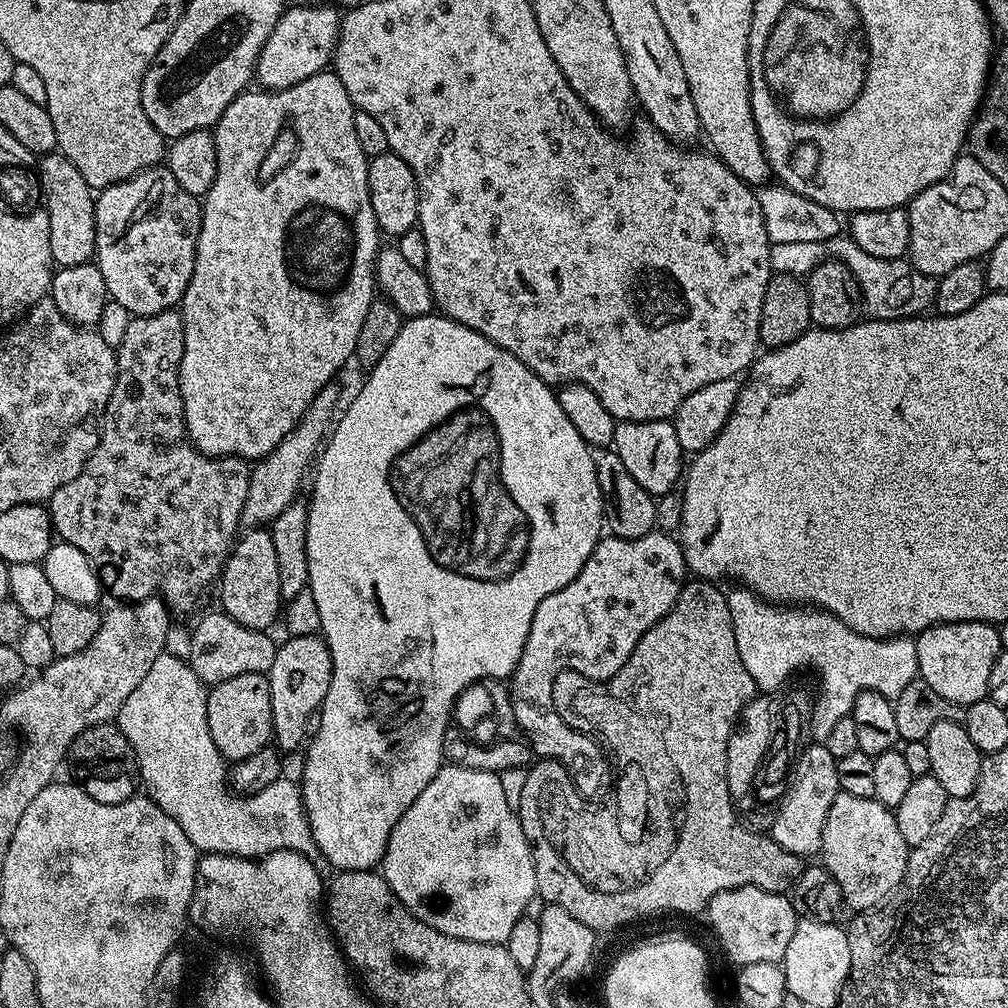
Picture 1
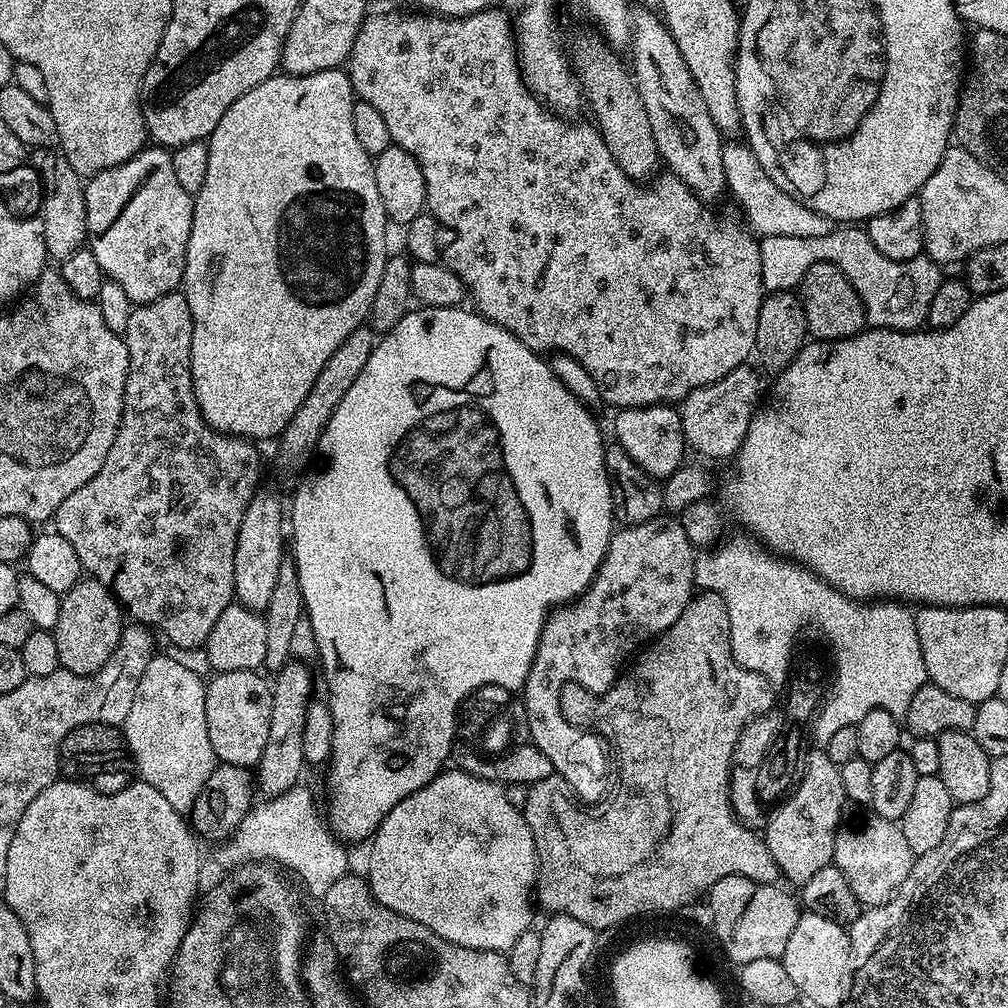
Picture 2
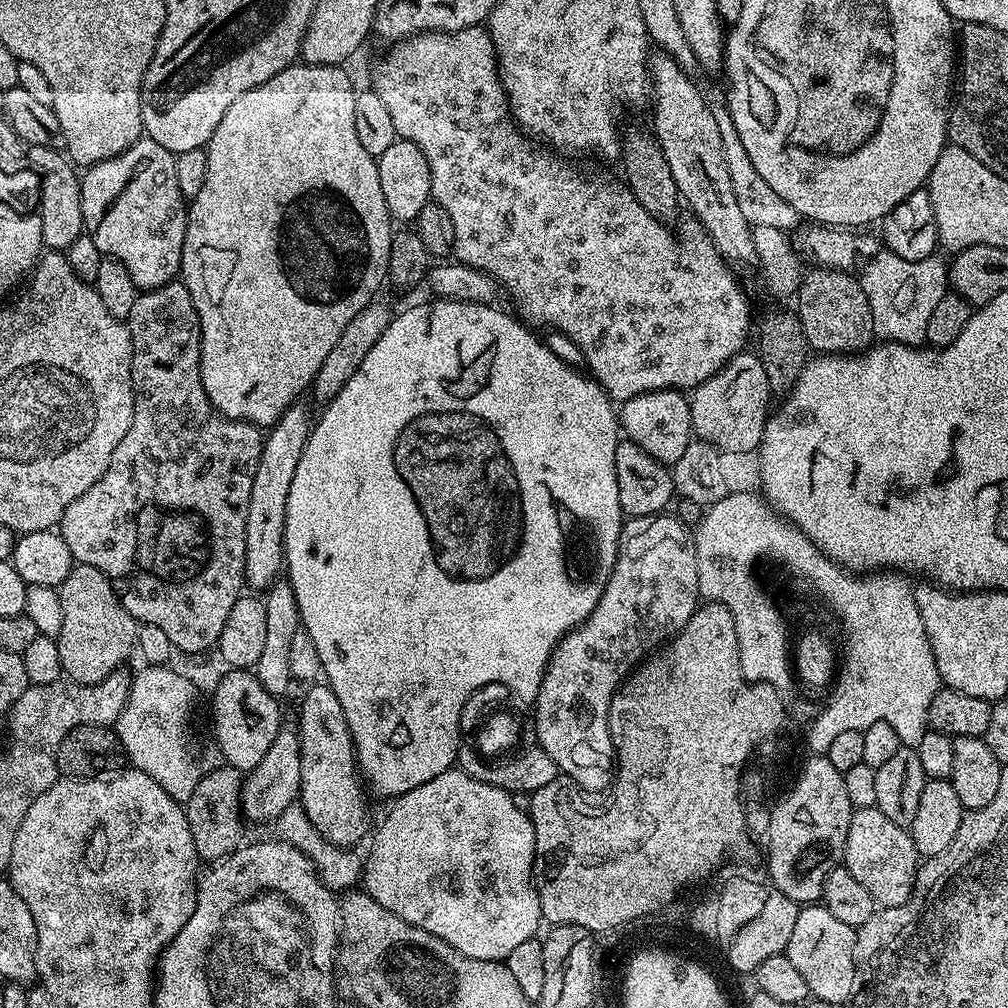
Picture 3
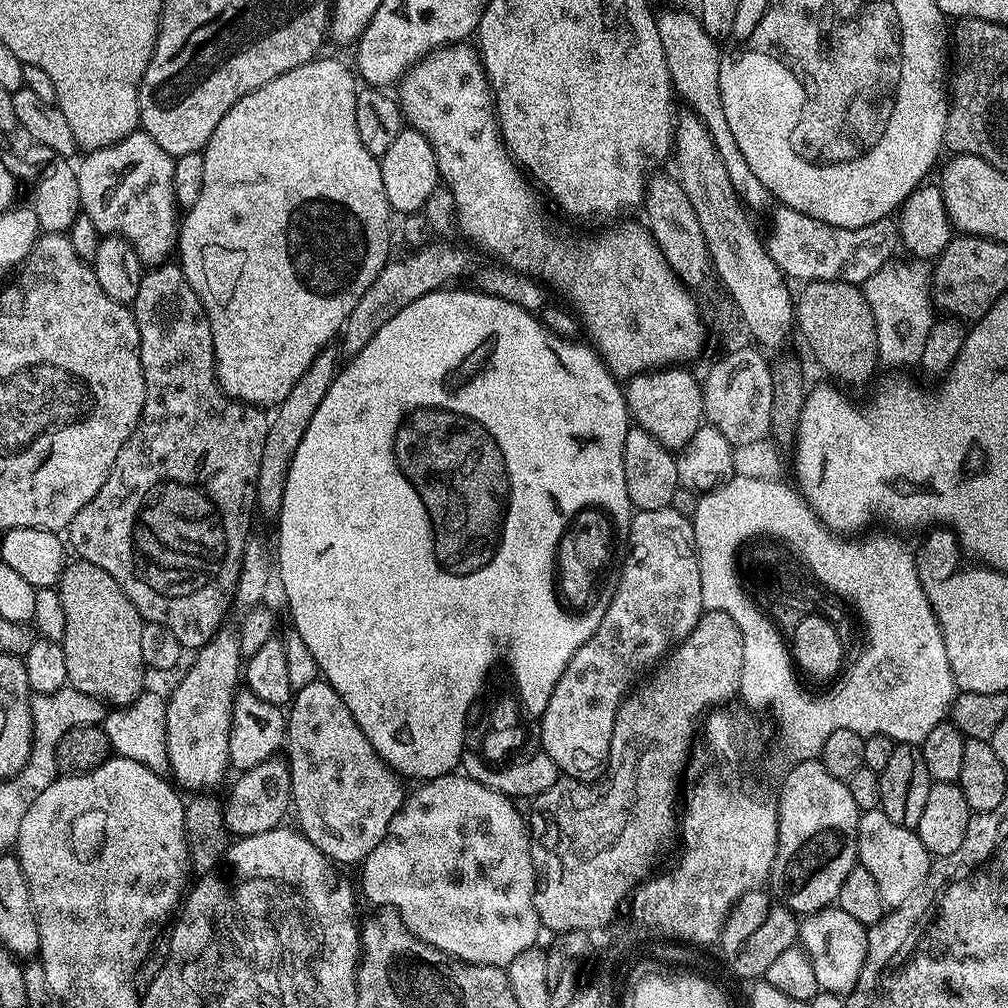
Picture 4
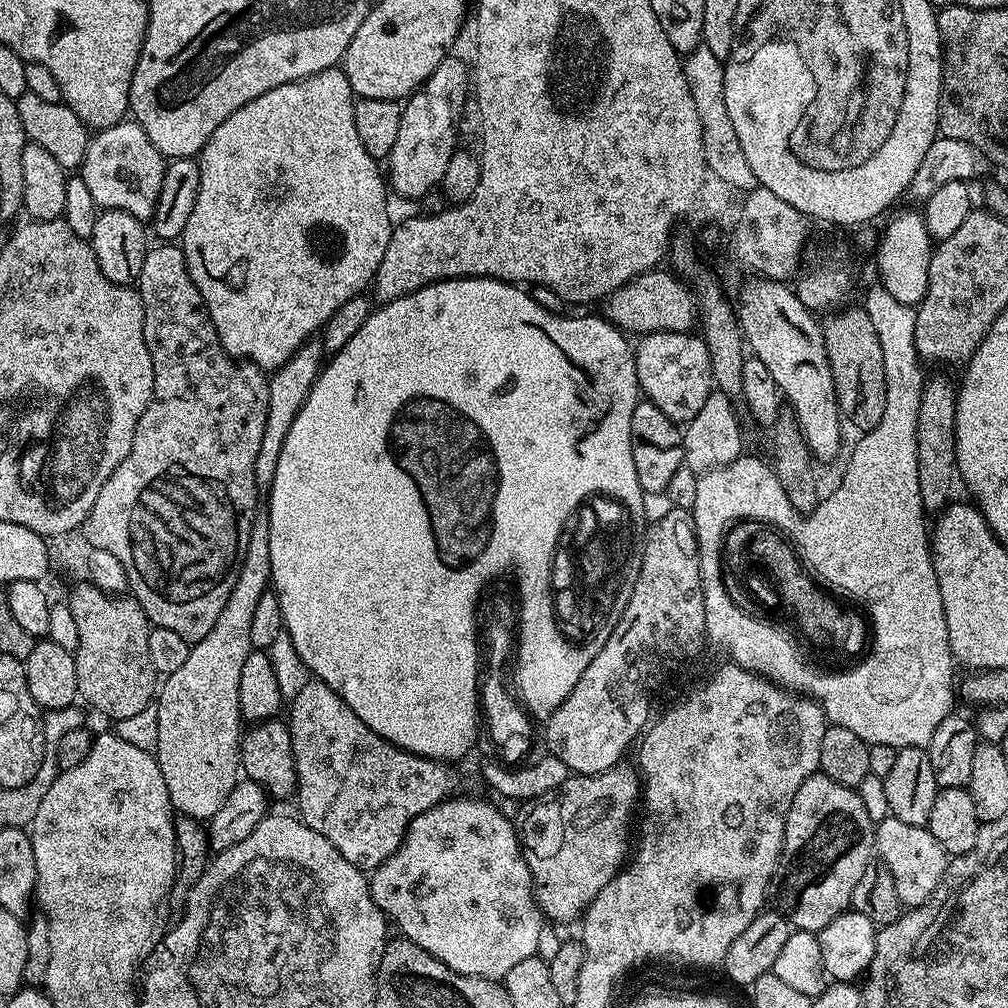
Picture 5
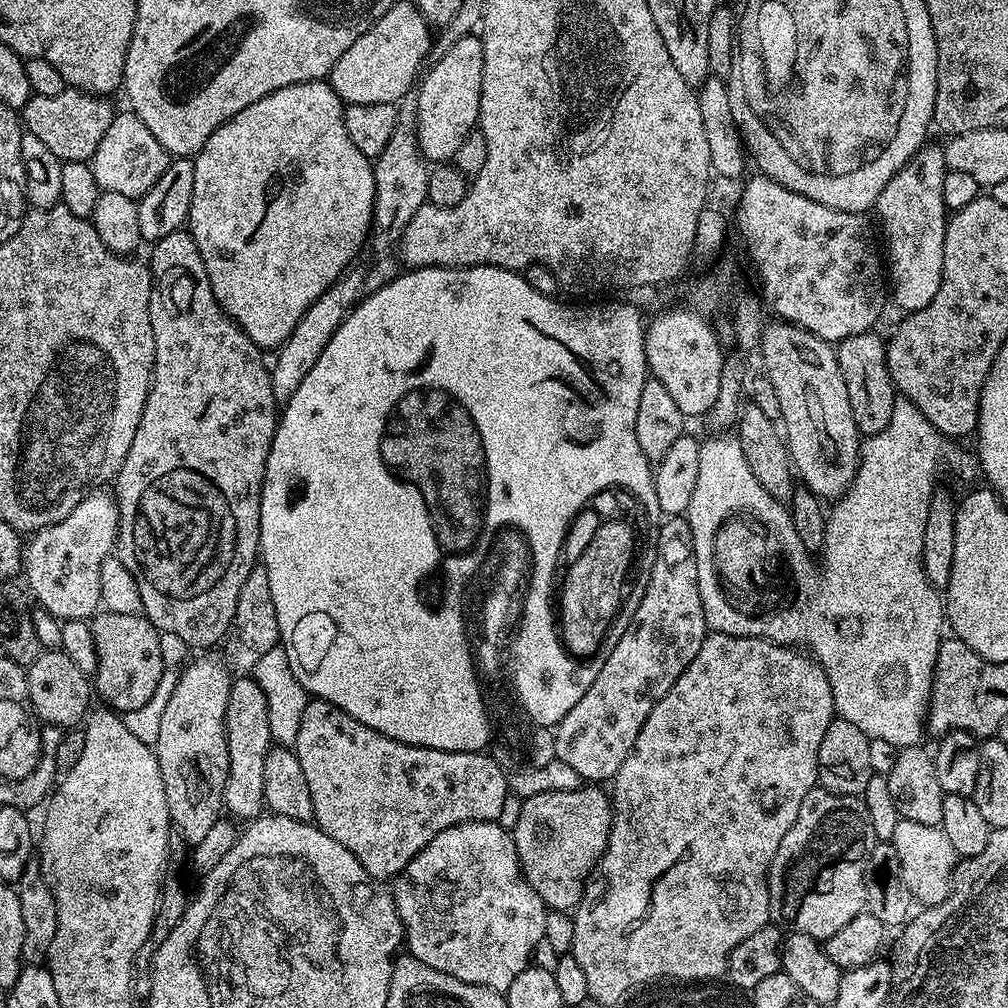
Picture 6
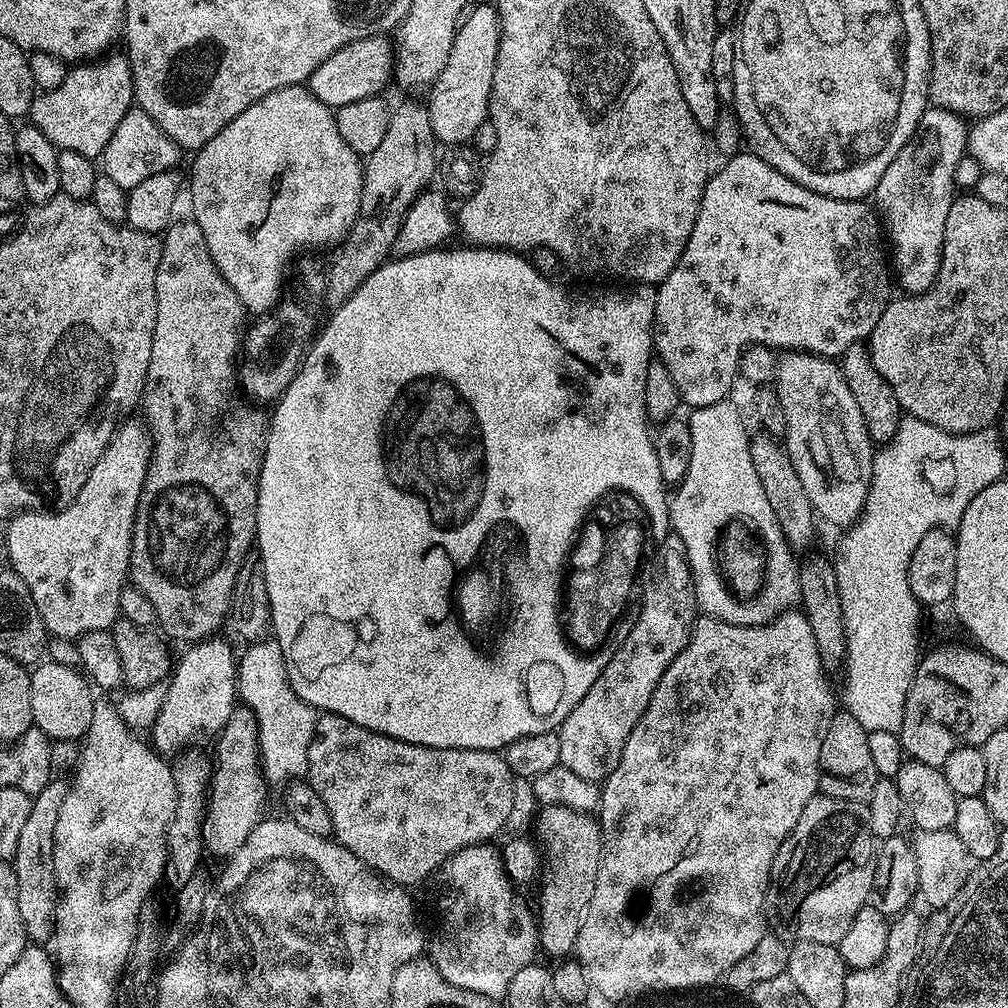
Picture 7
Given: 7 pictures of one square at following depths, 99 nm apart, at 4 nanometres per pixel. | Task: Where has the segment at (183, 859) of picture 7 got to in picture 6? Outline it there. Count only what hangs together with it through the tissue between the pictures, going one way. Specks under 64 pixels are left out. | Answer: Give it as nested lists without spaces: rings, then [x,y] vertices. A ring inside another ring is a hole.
[[[208,654],[180,672],[180,681],[166,702],[154,751],[158,770],[162,770],[162,786],[166,786],[166,802],[171,827],[182,834],[189,846],[202,842],[214,822],[222,819],[224,791],[230,758],[226,750],[226,706],[230,702],[233,673],[228,673]]]

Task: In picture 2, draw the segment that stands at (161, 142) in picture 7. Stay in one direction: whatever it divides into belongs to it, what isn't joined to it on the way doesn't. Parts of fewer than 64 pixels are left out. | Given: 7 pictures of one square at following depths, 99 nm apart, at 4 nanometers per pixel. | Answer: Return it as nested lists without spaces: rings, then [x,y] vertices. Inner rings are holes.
[[[148,146],[134,158],[114,166],[110,170],[102,170],[96,176],[91,177],[84,185],[84,197],[86,198],[86,222],[88,223],[87,247],[92,249],[94,258],[98,258],[98,266],[104,272],[107,279],[112,280],[126,294],[126,298],[132,300],[133,305],[139,306],[149,304],[166,294],[177,291],[181,287],[184,279],[184,267],[186,266],[186,254],[188,253],[188,243],[190,242],[190,226],[194,218],[194,199],[193,193],[182,190],[178,178],[174,175],[174,162],[172,161],[172,152],[165,150],[160,146]]]

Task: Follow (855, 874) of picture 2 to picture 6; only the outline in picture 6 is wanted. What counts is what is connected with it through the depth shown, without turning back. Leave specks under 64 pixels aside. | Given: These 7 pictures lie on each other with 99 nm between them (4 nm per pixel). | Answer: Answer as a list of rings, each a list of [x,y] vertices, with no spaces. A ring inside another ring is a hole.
[[[900,819],[890,843],[898,850],[898,862],[902,882],[906,882],[906,890],[910,890],[913,901],[920,906],[940,906],[940,903],[954,889],[954,877],[958,857],[950,838],[934,826],[922,826],[922,822],[910,822]]]

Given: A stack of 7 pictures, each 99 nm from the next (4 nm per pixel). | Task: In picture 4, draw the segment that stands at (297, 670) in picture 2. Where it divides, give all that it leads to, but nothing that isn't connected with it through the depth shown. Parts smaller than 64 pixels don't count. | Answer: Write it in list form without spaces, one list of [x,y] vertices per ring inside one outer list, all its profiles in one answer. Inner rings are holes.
[[[273,758],[239,773],[235,777],[232,789],[228,792],[228,801],[223,801],[224,824],[233,837],[262,834],[271,828],[281,827],[284,815],[289,815],[292,802],[290,770],[283,759]]]

